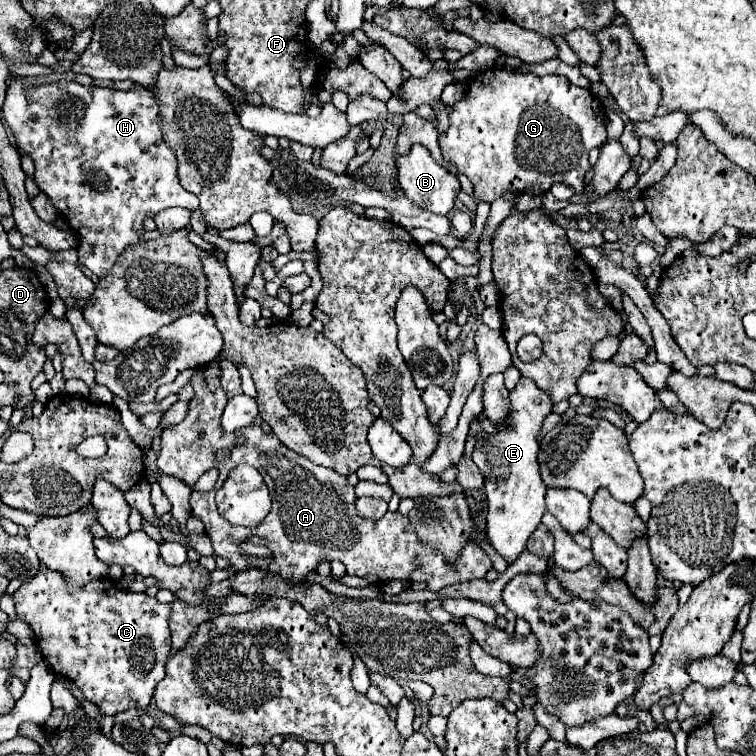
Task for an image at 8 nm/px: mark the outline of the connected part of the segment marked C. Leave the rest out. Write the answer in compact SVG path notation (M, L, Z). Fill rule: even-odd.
M46 566L22 584L14 592L16 612L34 630L36 644L50 668L68 680L72 680L84 694L86 700L94 702L102 714L114 716L130 708L146 708L152 700L156 684L166 676L166 660L170 656L170 604L160 604L154 596L146 592L132 592L120 588L110 578L96 578L86 586L74 586Z

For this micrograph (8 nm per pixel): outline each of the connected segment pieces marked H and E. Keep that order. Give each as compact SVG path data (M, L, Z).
M10 76L2 116L14 132L18 150L34 160L34 182L76 232L80 240L78 262L96 278L104 278L128 246L142 242L142 224L146 218L154 218L158 212L172 206L188 210L198 208L196 196L184 190L178 180L176 152L164 142L158 110L156 96L138 84L128 92L120 92L102 86L82 86L78 82L52 82L38 86L28 84L22 76Z
M520 378L516 388L510 390L510 412L506 418L506 428L490 438L484 438L482 448L474 448L472 460L484 476L484 488L488 498L488 528L486 536L494 550L512 564L520 552L526 548L530 534L540 524L540 518L546 512L544 492L546 484L542 482L538 468L538 450L540 450L540 430L544 418L552 412L554 402L548 392L540 390L532 380Z

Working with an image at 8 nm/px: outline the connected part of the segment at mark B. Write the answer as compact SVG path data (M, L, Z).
M412 144L408 154L398 154L396 156L396 166L398 166L398 182L404 194L418 206L434 212L434 214L448 214L454 208L456 194L460 190L460 182L456 176L452 176L444 166L440 166L430 150L420 144Z

